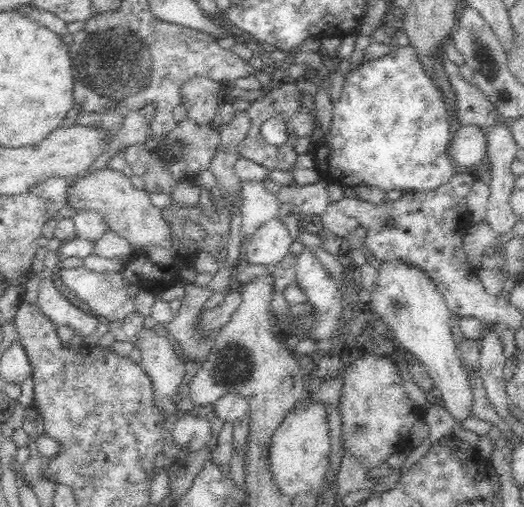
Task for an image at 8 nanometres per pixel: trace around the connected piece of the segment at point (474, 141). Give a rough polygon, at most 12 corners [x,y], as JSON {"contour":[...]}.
{"contour":[[464,124],[452,138],[458,170],[486,164],[488,142],[480,126]]}

